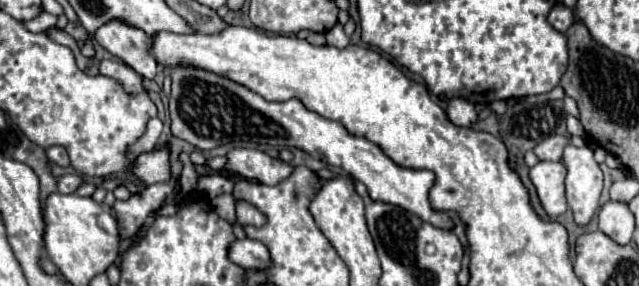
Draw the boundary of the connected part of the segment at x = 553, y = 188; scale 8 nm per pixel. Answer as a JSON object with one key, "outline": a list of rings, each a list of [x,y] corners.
{"outline":[[[538,162],[530,168],[530,180],[536,188],[540,204],[550,218],[556,218],[568,210],[564,196],[566,168],[562,162]]]}

